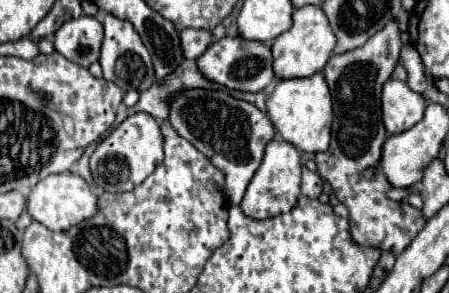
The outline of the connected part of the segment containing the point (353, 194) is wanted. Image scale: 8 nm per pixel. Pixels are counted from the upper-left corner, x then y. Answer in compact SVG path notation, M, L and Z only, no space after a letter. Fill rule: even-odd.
M389 21L385 29L375 33L363 47L333 55L327 61L323 73L331 89L335 119L329 149L315 155L319 177L331 185L337 201L349 211L349 231L353 241L361 249L375 247L395 255L399 255L425 225L419 209L403 201L387 199L385 191L391 189L391 183L383 175L383 169L377 167L387 139L381 121L381 89L399 61L399 51L403 47L399 33L395 21Z

